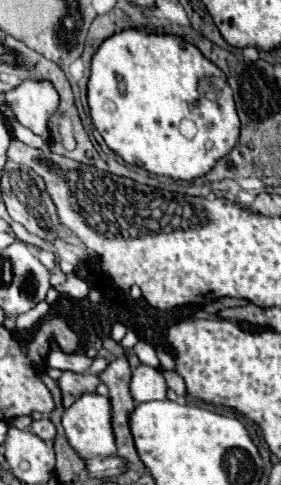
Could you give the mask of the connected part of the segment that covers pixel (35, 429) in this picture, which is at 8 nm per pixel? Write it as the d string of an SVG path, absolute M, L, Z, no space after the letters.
M40 419L40 421L32 421L32 425L28 427L34 435L38 435L42 441L54 441L56 437L56 427L52 425L50 419Z

